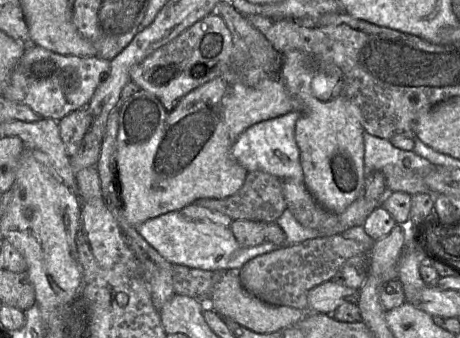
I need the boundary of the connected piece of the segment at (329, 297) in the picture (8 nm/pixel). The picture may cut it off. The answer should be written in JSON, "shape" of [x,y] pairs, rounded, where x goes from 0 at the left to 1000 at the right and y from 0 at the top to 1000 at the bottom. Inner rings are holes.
{"shape":[[[726,831],[704,834],[672,861],[670,923],[722,932],[750,893],[772,891],[776,896],[778,867],[780,858]]]}

